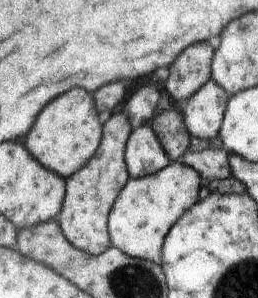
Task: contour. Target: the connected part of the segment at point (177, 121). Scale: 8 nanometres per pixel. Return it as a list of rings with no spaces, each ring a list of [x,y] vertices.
[[[178,108],[157,114],[151,122],[153,132],[171,162],[181,158],[190,148],[191,138]]]

